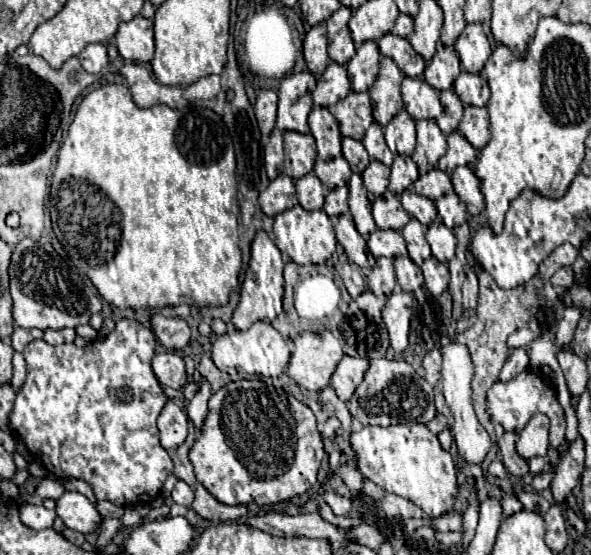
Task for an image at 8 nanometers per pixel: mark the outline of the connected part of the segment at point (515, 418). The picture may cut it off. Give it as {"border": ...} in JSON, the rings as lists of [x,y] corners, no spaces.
{"border":[[[524,369],[522,373],[518,373],[508,383],[498,381],[486,391],[486,413],[490,415],[490,421],[494,425],[502,425],[504,431],[520,431],[524,427],[524,423],[528,423],[528,419],[536,411],[550,417],[550,447],[558,449],[560,443],[564,441],[564,431],[566,431],[564,411],[562,411],[562,407],[556,399],[556,393],[554,393],[552,385],[542,375],[538,375],[530,369]]]}

